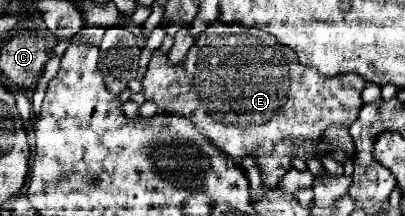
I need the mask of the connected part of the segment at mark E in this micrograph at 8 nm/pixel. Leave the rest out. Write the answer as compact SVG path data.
M218 21L196 37L184 63L168 65L167 54L160 49L154 50L142 79L142 95L146 101L154 101L158 105L158 113L188 117L200 135L224 155L232 157L236 165L240 165L246 155L252 155L258 163L256 167L260 167L262 185L268 189L276 187L282 173L292 167L294 157L300 157L302 161L318 157L316 145L322 141L330 125L350 127L356 121L362 107L360 93L364 87L366 81L358 75L336 75L328 79L318 71L312 71L312 67L304 67L298 63L292 49L276 43L276 39L264 31L222 25Z

